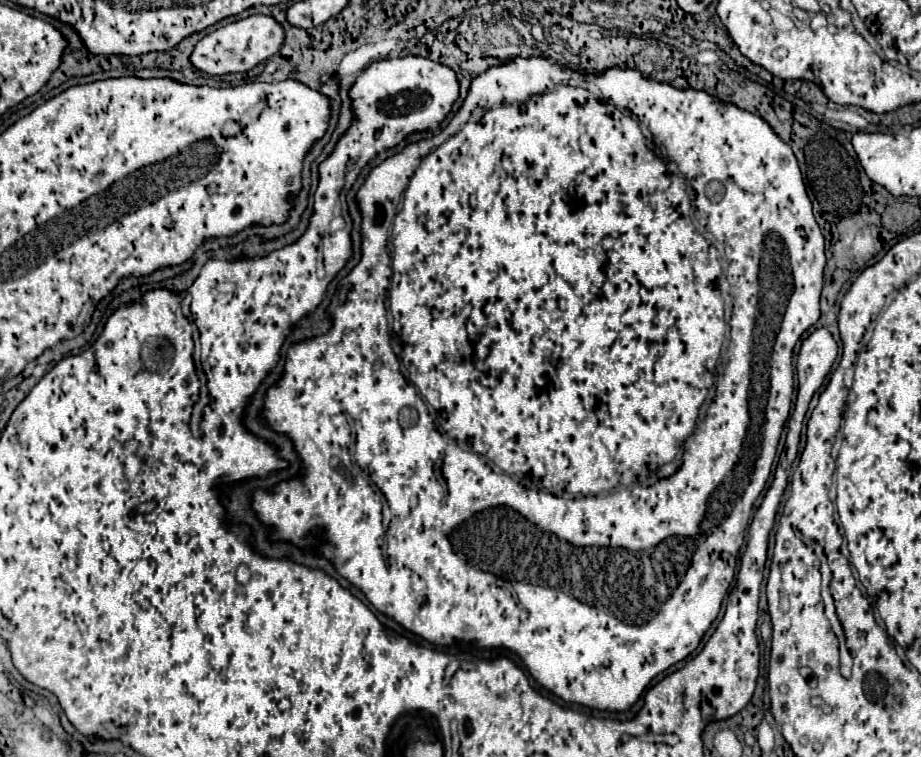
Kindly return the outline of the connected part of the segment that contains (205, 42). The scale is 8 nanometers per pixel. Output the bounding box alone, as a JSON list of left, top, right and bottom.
[190,16,284,76]

